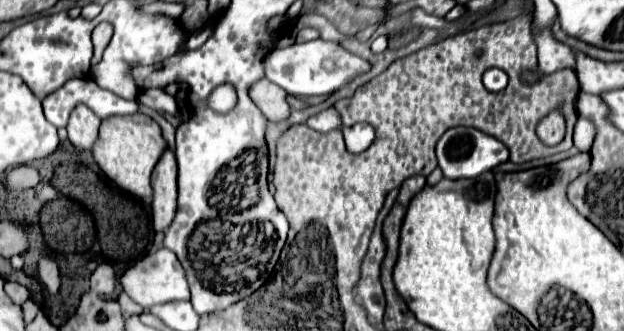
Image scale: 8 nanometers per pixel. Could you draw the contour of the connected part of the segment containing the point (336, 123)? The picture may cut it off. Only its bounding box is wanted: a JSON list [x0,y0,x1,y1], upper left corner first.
[306,107,344,133]

